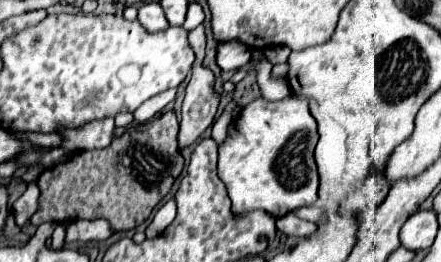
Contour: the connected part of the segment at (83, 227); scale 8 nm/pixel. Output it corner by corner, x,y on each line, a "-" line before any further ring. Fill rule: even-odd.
76,220
66,230
65,243
70,242
102,242
112,236
112,228
106,220

